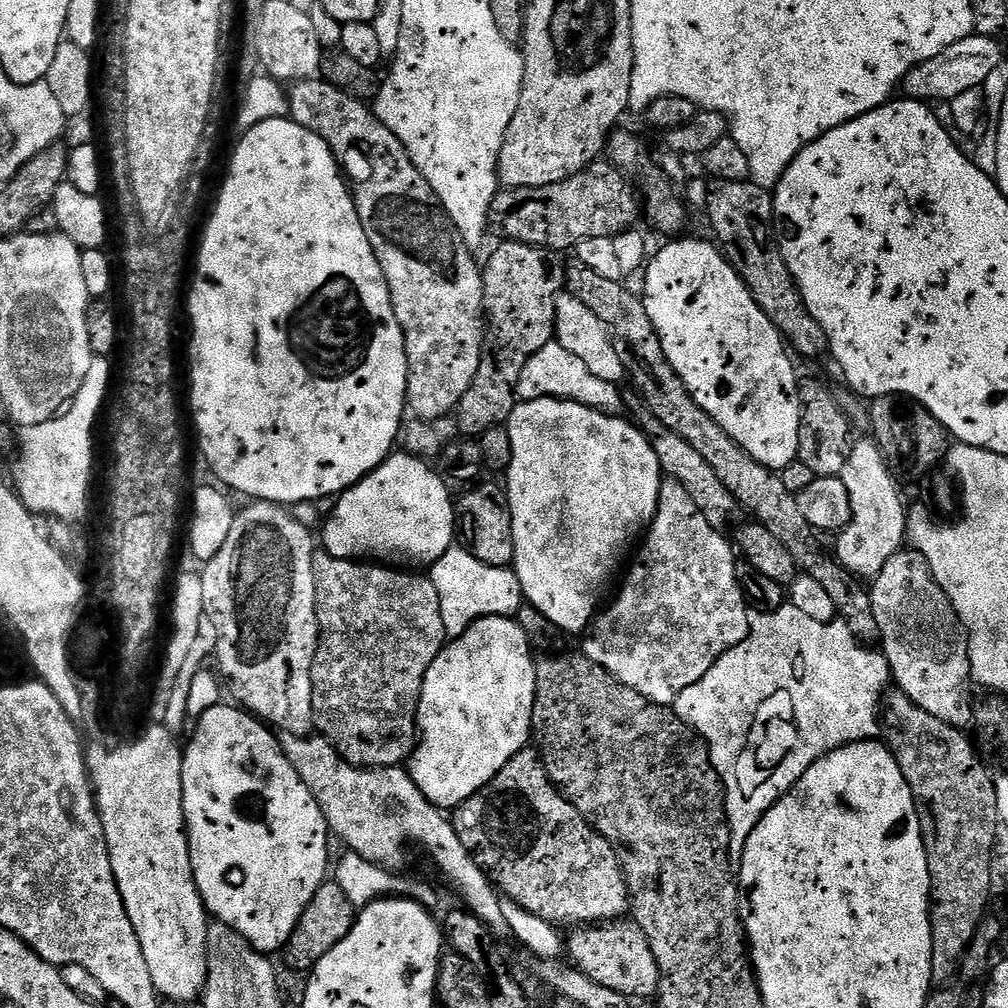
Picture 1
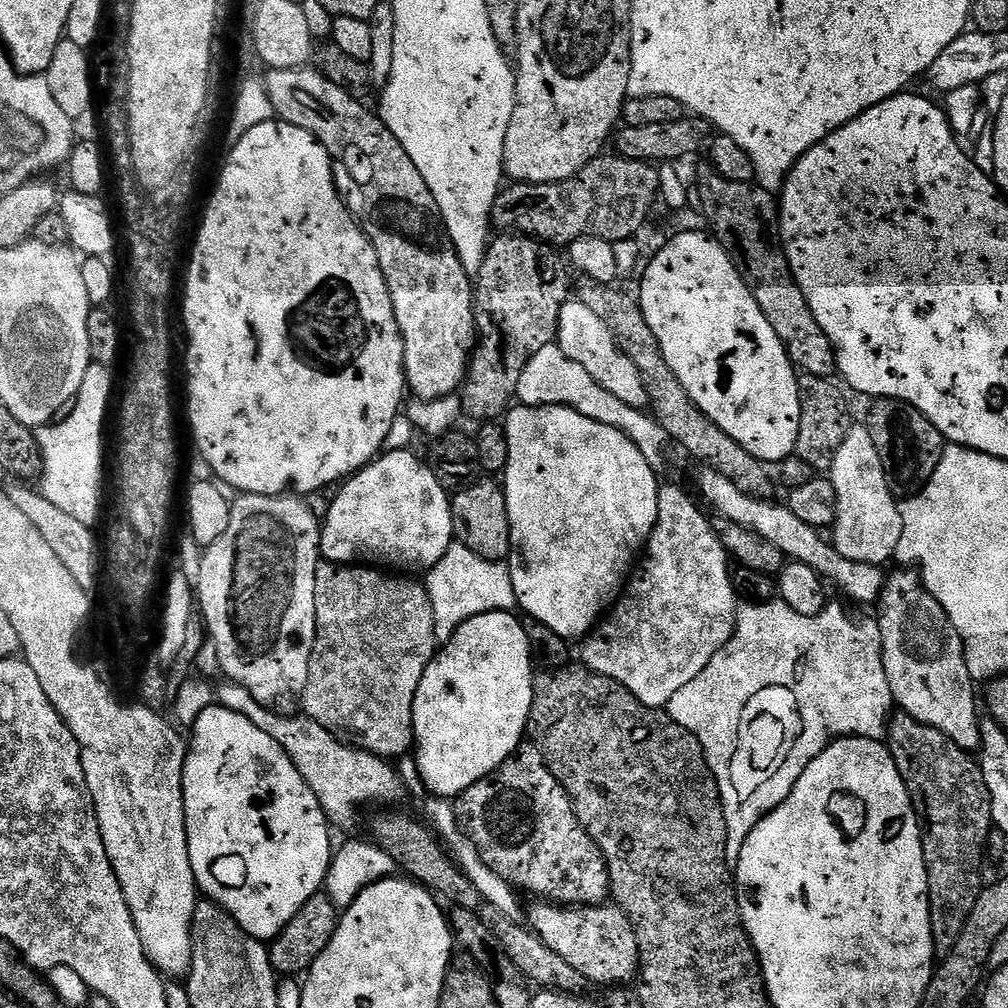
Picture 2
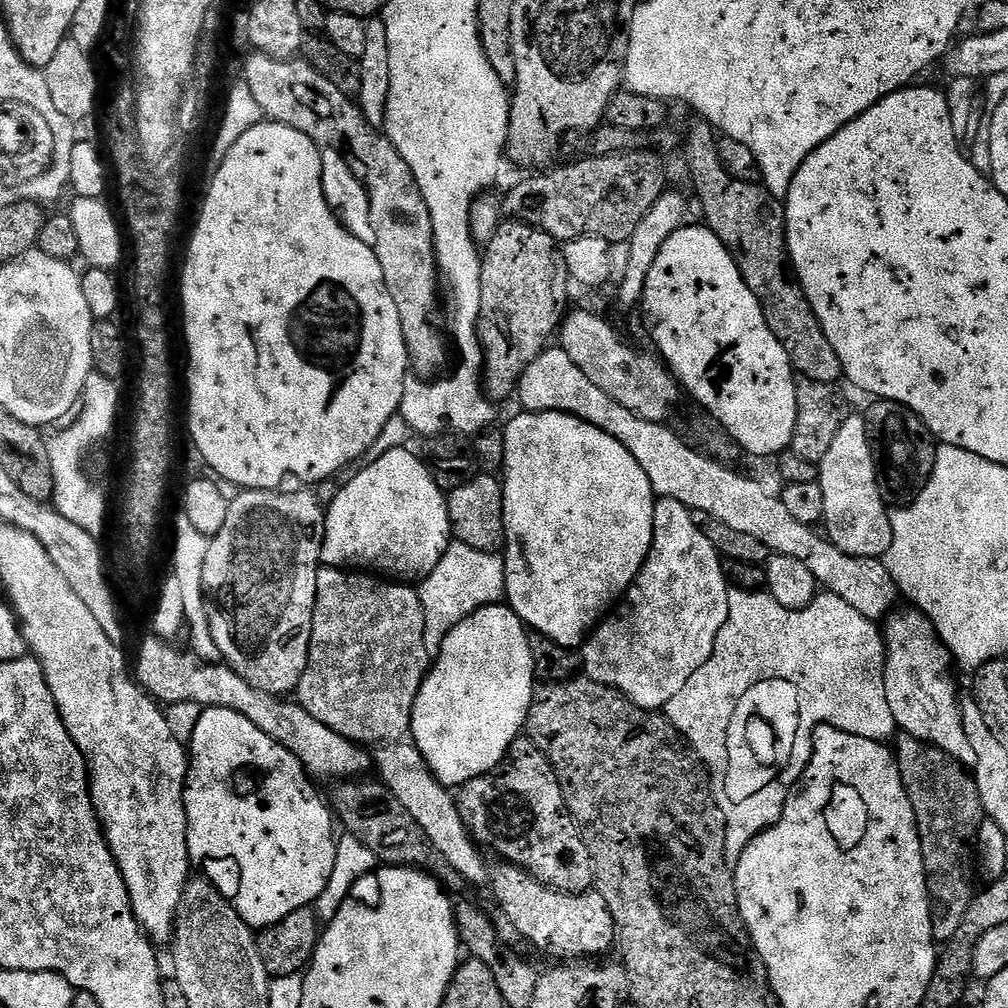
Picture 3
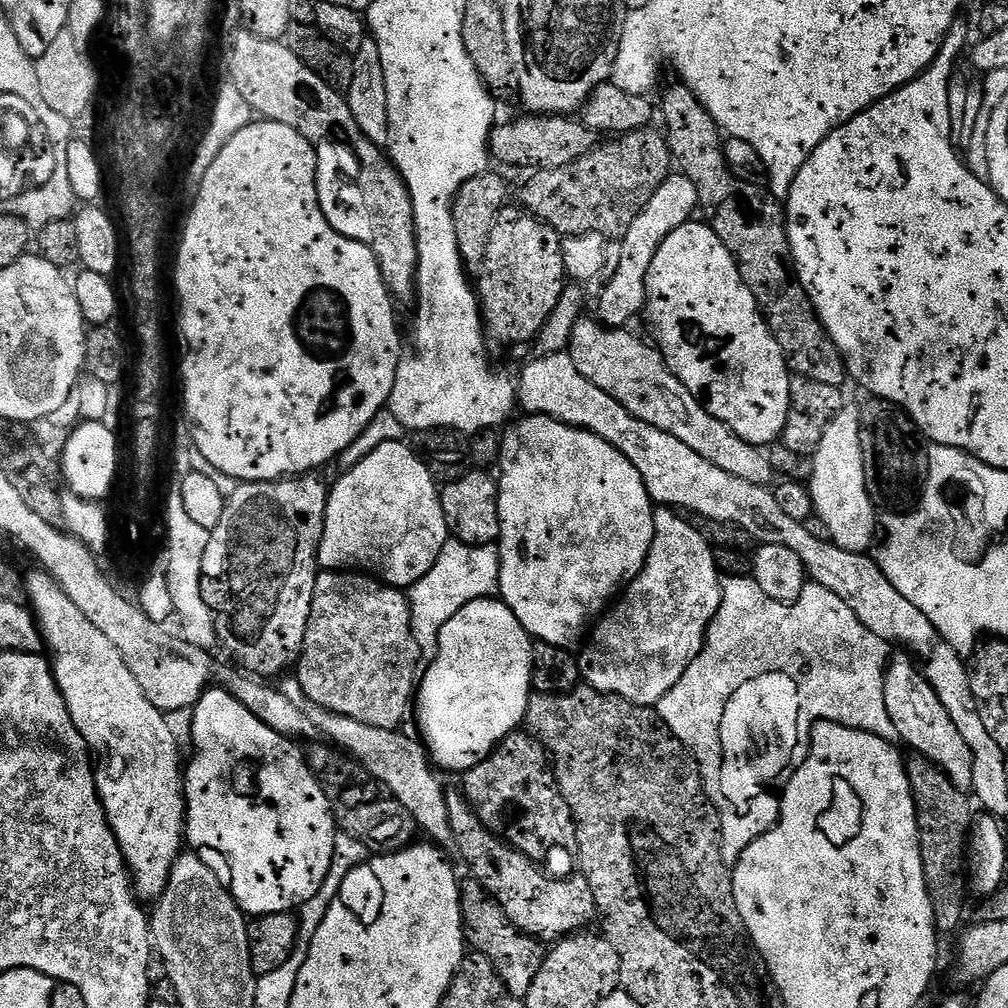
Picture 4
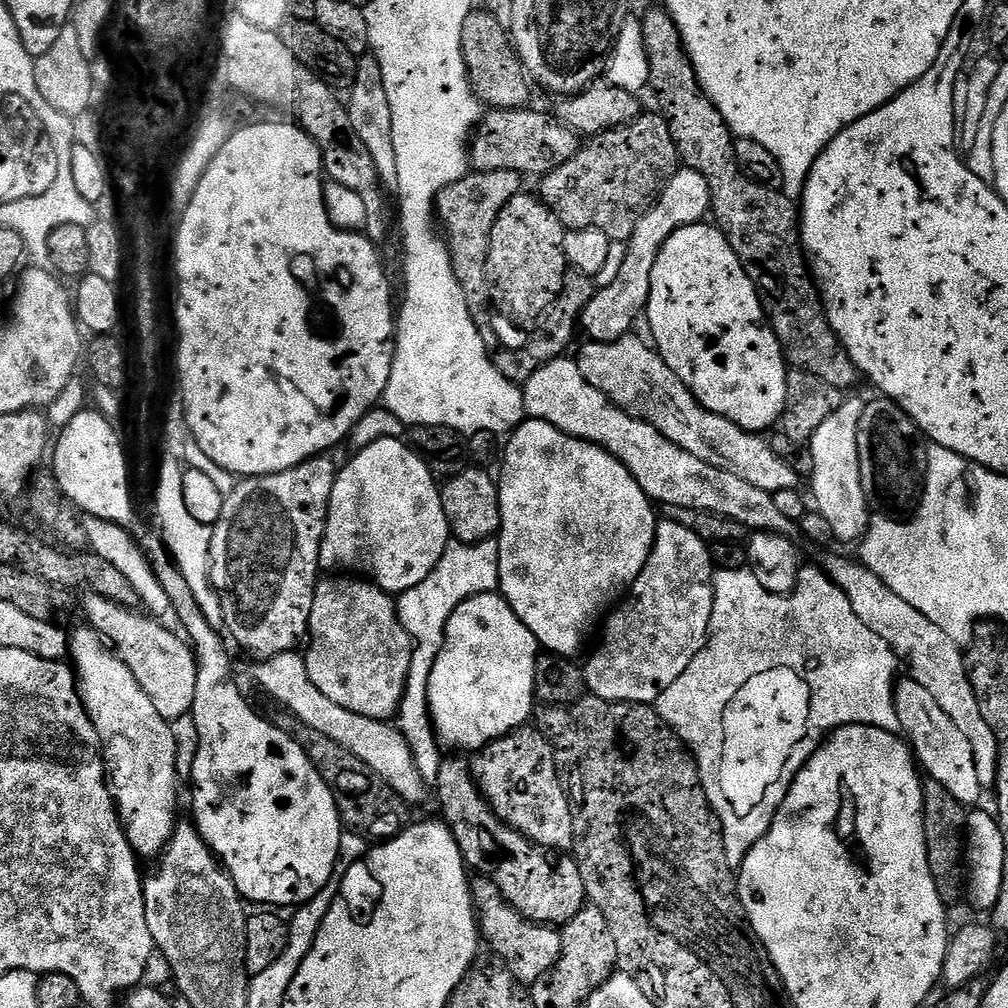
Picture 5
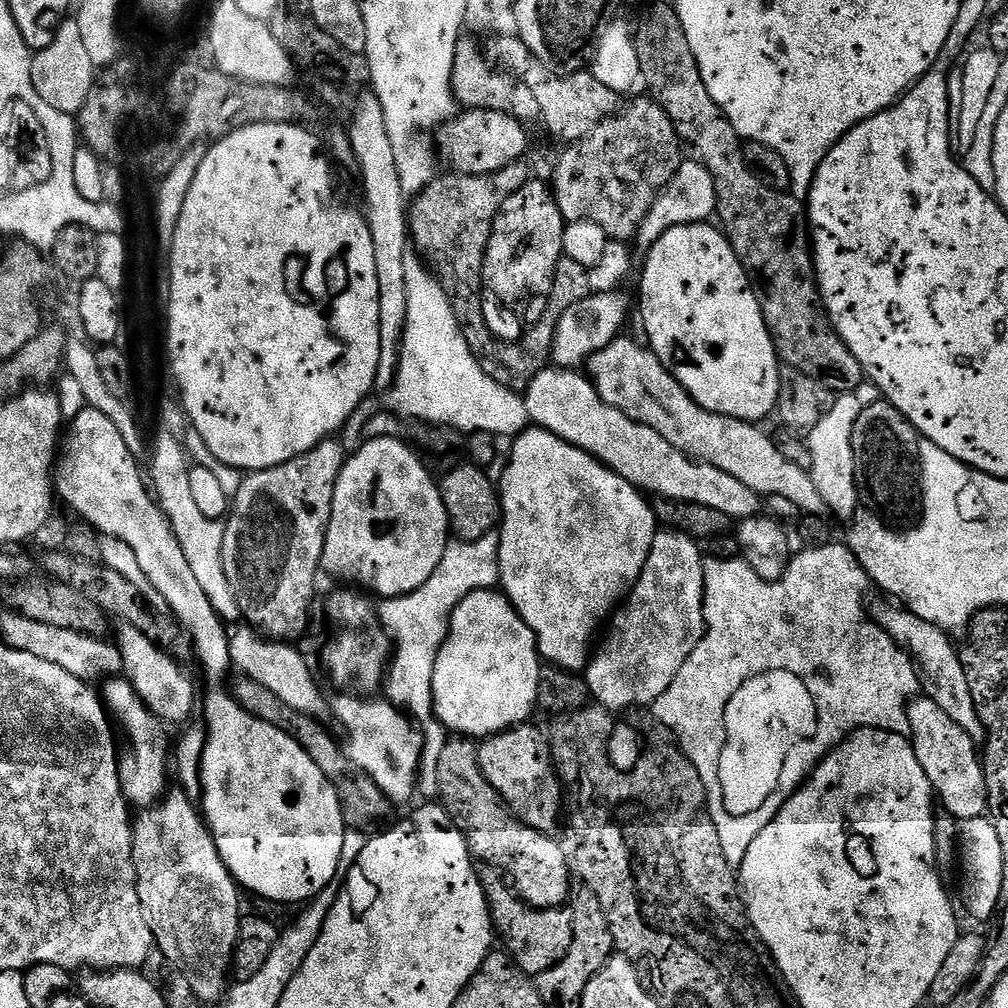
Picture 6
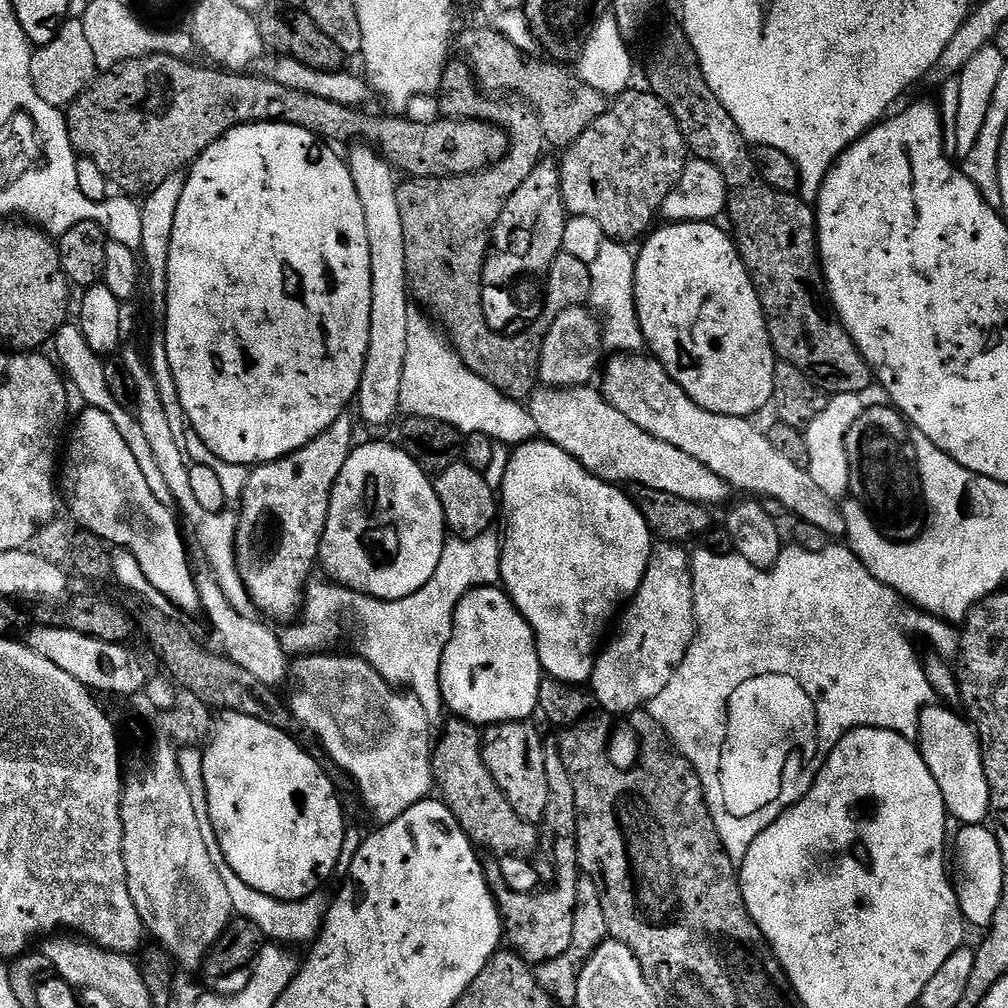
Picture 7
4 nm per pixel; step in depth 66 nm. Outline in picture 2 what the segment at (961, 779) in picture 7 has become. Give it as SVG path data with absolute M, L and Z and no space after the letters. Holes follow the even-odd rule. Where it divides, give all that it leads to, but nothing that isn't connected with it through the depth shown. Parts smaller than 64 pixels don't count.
M896 570L887 577L884 588L880 591L878 623L880 626L880 645L884 651L884 669L886 682L890 682L890 690L895 707L905 712L910 718L922 722L926 726L934 726L950 742L970 753L975 753L980 747L980 726L976 716L976 692L974 681L968 673L964 657L964 643L956 628L948 620L944 607L924 588L919 571Z

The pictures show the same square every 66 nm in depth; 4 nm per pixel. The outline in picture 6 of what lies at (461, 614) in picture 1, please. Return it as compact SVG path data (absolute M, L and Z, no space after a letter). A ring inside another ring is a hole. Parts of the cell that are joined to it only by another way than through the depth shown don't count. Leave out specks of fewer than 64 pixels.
M493 530L477 540L453 539L438 562L438 570L405 596L385 599L377 605L380 623L392 641L394 655L386 673L387 699L399 706L420 729L420 775L418 792L425 801L432 802L440 795L438 790L438 761L450 738L443 722L436 717L434 702L434 666L444 641L448 639L448 621L452 612L472 592L492 590L500 582L500 534Z

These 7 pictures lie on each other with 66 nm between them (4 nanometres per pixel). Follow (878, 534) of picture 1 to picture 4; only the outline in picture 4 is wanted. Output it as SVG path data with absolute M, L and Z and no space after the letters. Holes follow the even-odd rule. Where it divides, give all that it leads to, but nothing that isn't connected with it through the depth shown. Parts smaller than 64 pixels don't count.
M845 406L829 424L824 432L821 444L818 446L815 455L812 456L814 474L810 481L812 500L815 506L815 515L824 523L823 531L827 539L836 544L842 550L851 552L869 551L872 543L875 545L878 540L878 509L873 501L872 495L868 493L868 479L866 478L866 466L864 465L864 451L860 441L860 421L862 419L861 409L858 407Z

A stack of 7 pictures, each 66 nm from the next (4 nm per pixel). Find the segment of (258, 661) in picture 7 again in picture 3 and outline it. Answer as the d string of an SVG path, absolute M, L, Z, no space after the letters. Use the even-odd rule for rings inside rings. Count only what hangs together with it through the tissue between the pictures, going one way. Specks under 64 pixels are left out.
M403 740L392 741L379 745L372 754L373 765L378 770L379 779L384 786L391 790L402 806L406 807L431 844L448 862L464 877L465 883L484 887L491 881L491 869L485 864L479 847L471 837L471 832L462 822L461 812L457 808L455 795L451 789L441 784L432 771L415 743Z

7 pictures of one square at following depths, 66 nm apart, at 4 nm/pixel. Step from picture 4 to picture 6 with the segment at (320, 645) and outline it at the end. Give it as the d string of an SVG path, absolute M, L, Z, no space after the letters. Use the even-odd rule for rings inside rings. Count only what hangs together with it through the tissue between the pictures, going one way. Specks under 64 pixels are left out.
M363 591L336 592L328 600L328 620L336 629L333 640L323 645L322 657L332 680L336 684L348 684L357 680L364 688L376 688L385 683L394 647L377 615L377 605L363 596Z

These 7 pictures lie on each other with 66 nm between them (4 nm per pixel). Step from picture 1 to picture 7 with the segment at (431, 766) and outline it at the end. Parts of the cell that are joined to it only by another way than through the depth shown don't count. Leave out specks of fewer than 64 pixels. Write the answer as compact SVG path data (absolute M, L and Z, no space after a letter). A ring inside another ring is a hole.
M500 586L472 588L458 602L456 617L452 620L452 634L444 647L440 667L440 693L445 709L453 717L469 720L477 726L502 722L528 722L537 715L540 703L538 690L542 679L540 655L536 649L536 636L528 619L516 608L508 593Z

